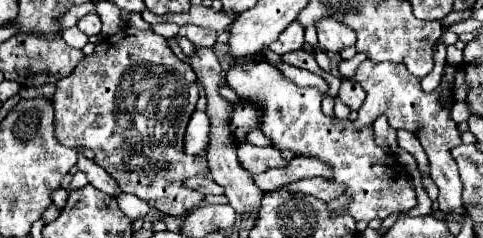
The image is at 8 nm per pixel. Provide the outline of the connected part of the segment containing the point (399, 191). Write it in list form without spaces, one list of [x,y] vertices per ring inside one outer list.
[[[237,62],[229,68],[225,82],[239,98],[257,102],[263,108],[261,130],[271,138],[277,150],[315,156],[333,170],[333,180],[347,186],[345,194],[329,202],[333,214],[349,214],[355,220],[385,220],[393,212],[407,212],[417,204],[415,192],[405,172],[393,156],[375,144],[373,128],[357,132],[349,120],[327,118],[321,112],[323,92],[319,88],[301,88],[285,78],[267,62]]]

